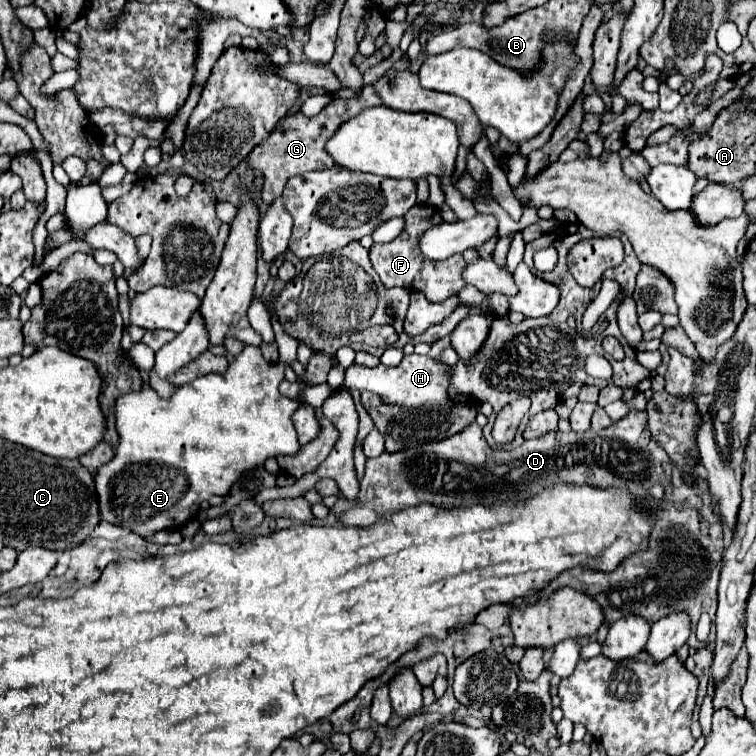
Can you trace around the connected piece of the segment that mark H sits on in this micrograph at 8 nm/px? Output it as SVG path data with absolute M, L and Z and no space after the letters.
M404 355L398 367L364 367L364 365L350 365L344 371L344 387L346 389L358 389L358 391L372 391L384 399L388 405L402 405L402 407L422 407L426 403L438 403L442 407L454 407L456 403L452 401L448 393L450 385L450 371L452 367L448 363L436 361L430 355Z

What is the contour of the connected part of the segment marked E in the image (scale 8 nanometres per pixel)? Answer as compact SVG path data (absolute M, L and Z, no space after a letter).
M244 345L226 373L208 373L190 385L180 385L170 399L160 399L150 385L144 385L140 393L120 395L116 401L120 445L114 459L96 473L102 521L128 527L142 537L150 537L162 529L178 529L188 517L196 515L202 501L214 495L228 495L246 471L264 465L270 457L294 457L300 445L292 425L292 413L300 403L278 391L284 369L284 363L266 363L260 347Z

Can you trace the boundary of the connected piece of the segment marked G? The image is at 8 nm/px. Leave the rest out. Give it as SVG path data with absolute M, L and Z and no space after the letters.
M366 85L362 89L362 95L360 97L356 97L356 99L338 99L338 97L334 97L314 117L304 117L302 113L290 113L288 117L284 117L284 121L270 133L270 137L266 137L266 141L262 141L258 147L254 147L252 153L246 157L248 167L252 171L262 171L264 177L266 177L266 187L264 187L262 201L266 205L270 205L270 201L282 197L282 189L284 189L286 181L290 177L294 177L294 175L302 175L302 173L308 173L308 171L336 167L336 161L326 151L326 143L330 141L330 137L348 119L356 117L364 109L378 107L378 105L382 105L380 97L376 97L374 89L370 85Z

